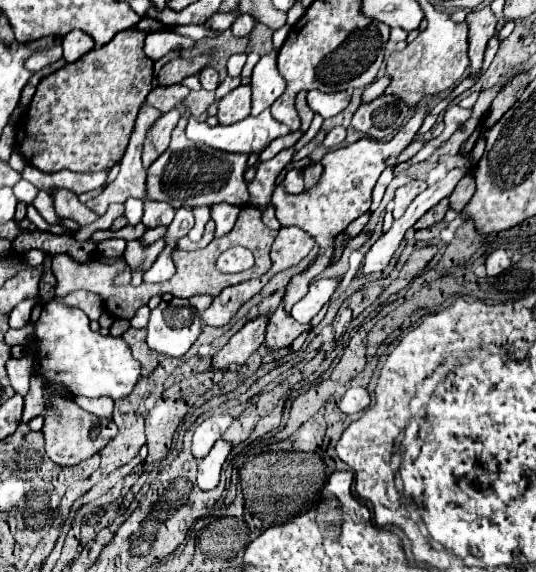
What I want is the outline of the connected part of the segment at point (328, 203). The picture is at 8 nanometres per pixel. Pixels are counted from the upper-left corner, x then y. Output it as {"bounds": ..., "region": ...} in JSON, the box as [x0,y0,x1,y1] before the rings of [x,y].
{"bounds":[272,96,432,314],"region":[[[426,96],[414,110],[416,114],[412,116],[412,120],[392,138],[388,140],[386,144],[380,144],[380,140],[372,140],[372,138],[362,138],[350,146],[344,146],[344,148],[338,148],[338,150],[330,150],[328,154],[324,154],[322,158],[322,166],[324,166],[324,172],[320,176],[320,182],[316,186],[312,186],[310,190],[304,190],[302,194],[296,194],[296,196],[290,196],[290,194],[284,194],[284,188],[278,186],[272,194],[272,204],[276,206],[276,218],[282,226],[298,226],[302,228],[304,232],[308,232],[320,246],[320,252],[318,252],[318,258],[314,260],[314,264],[294,276],[286,288],[286,296],[284,296],[284,310],[286,314],[290,314],[292,306],[308,292],[308,284],[312,282],[314,276],[318,276],[324,268],[330,266],[332,262],[332,256],[334,256],[334,246],[336,246],[336,236],[342,234],[348,224],[352,220],[356,220],[358,216],[362,216],[364,212],[368,212],[370,208],[370,202],[372,202],[372,188],[376,184],[376,180],[380,178],[380,174],[386,170],[386,160],[390,156],[398,156],[414,138],[414,134],[418,132],[418,128],[422,126],[424,122],[424,116],[426,116],[426,108],[428,108],[428,102],[432,100],[432,96]]]}

